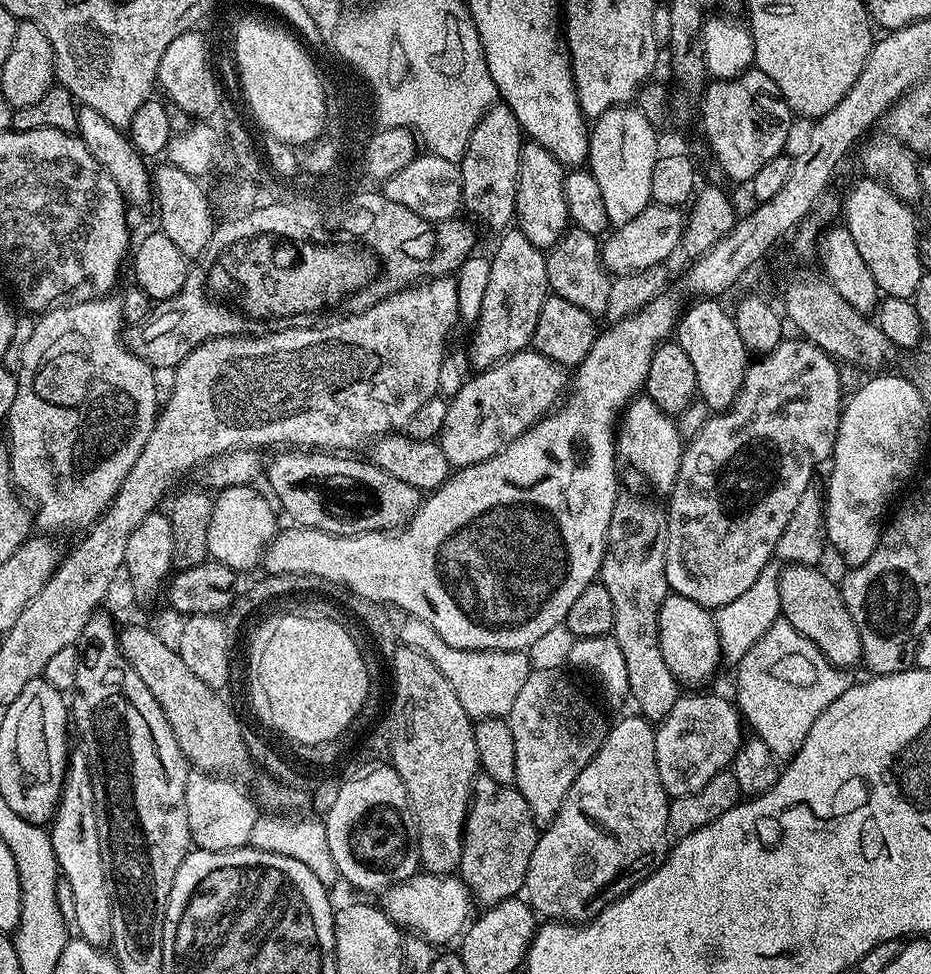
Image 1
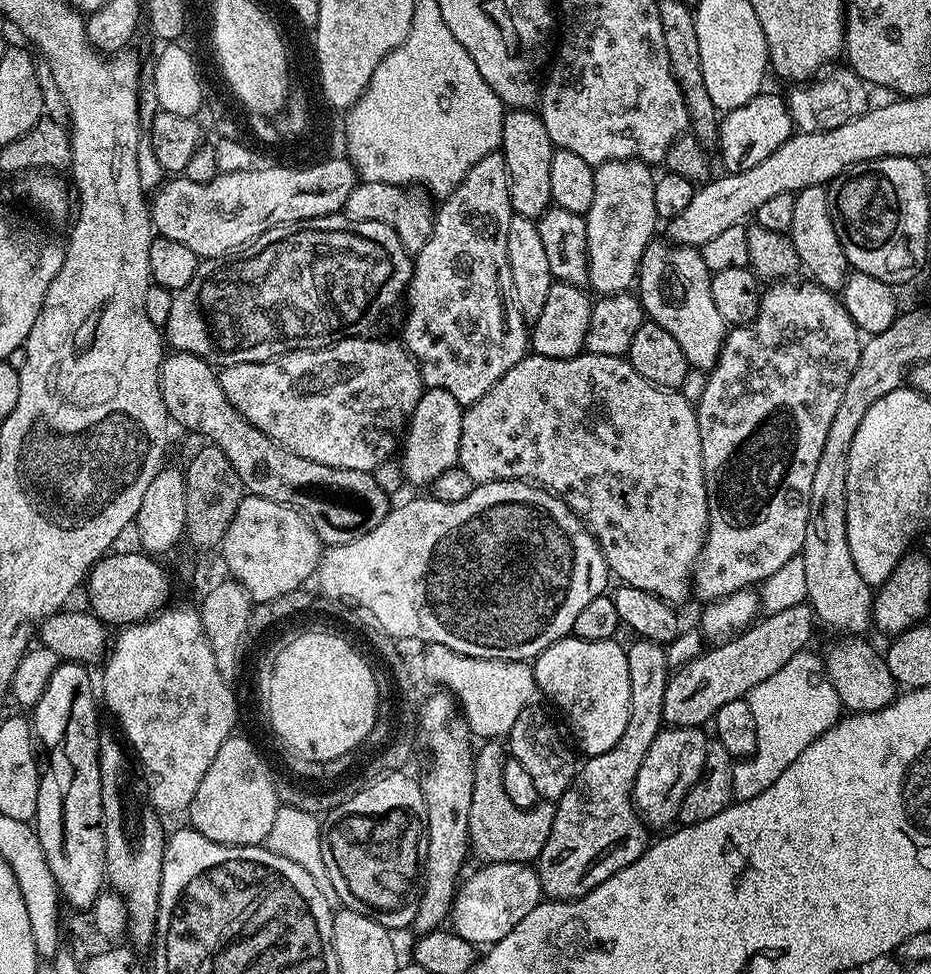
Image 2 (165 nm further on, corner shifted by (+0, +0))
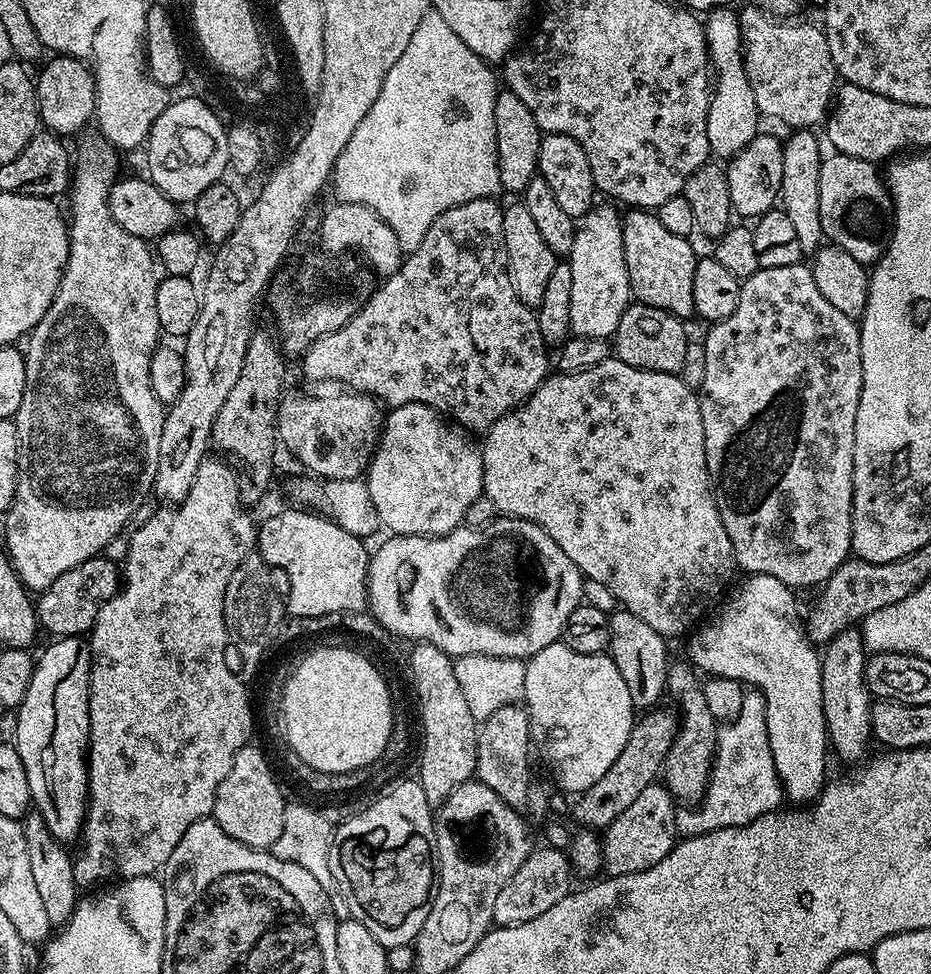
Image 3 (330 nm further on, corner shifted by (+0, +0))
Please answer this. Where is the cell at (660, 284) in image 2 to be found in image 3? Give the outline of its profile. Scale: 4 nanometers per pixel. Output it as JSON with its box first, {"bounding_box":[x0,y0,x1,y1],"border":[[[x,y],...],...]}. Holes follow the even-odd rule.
{"bounding_box":[622,210,698,318],"border":[[[632,210],[622,220],[622,250],[626,258],[626,274],[630,278],[633,297],[646,306],[654,306],[658,310],[666,310],[681,318],[691,317],[696,311],[694,306],[694,266],[698,253],[692,249],[692,240],[686,236],[670,234],[662,222],[658,222],[655,211]]]}

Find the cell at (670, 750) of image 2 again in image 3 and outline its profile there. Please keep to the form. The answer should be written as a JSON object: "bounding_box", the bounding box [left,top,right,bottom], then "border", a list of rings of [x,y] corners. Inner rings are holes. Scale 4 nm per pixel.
{"bounding_box":[602,782,678,876],"border":[[[655,782],[640,792],[635,801],[624,810],[614,822],[610,822],[608,828],[602,832],[602,868],[608,876],[621,876],[622,874],[638,874],[638,870],[650,870],[650,866],[662,862],[666,854],[677,844],[678,833],[676,831],[676,802],[672,799],[672,793],[661,783]]]}

